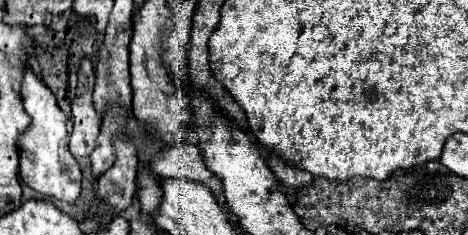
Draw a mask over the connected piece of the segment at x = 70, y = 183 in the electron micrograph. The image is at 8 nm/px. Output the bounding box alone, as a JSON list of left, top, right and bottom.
[20,67,82,203]

